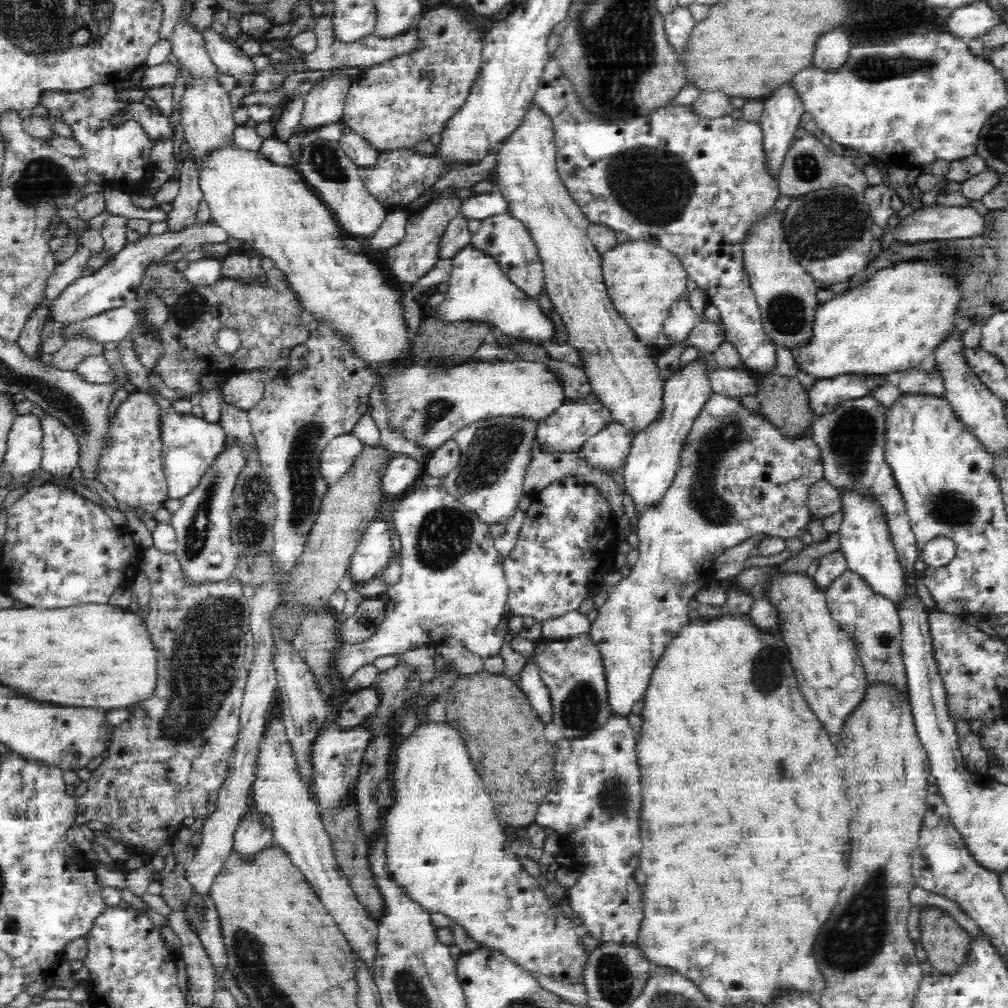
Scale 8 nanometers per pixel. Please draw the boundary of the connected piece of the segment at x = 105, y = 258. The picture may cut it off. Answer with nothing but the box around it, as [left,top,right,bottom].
[82,215,128,276]

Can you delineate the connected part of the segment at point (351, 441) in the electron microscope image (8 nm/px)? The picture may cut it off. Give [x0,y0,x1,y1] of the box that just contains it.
[319,433,362,486]

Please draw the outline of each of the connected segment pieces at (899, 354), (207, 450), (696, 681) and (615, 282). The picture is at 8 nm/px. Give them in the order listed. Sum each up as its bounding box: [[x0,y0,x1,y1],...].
[[790,263,958,379],[161,410,229,501],[634,611,850,1006],[601,240,687,346]]

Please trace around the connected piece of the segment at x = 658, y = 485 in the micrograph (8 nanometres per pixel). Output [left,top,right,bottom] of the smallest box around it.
[623,358,713,511]

